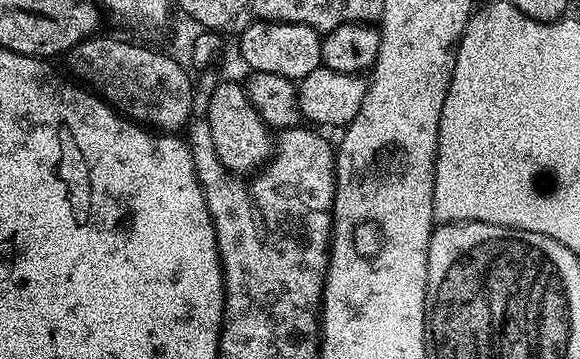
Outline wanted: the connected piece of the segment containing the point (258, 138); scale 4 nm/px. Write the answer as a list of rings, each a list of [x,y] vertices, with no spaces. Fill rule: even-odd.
[[[240,82],[219,84],[209,95],[209,104],[203,111],[203,117],[209,123],[211,141],[219,161],[234,176],[252,176],[269,162],[274,145],[270,128],[265,126],[259,113],[255,113],[251,101],[247,101],[245,88]]]

